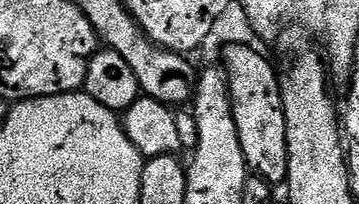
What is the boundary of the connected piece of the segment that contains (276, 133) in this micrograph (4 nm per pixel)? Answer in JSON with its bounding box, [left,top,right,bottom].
[222,42,288,183]

